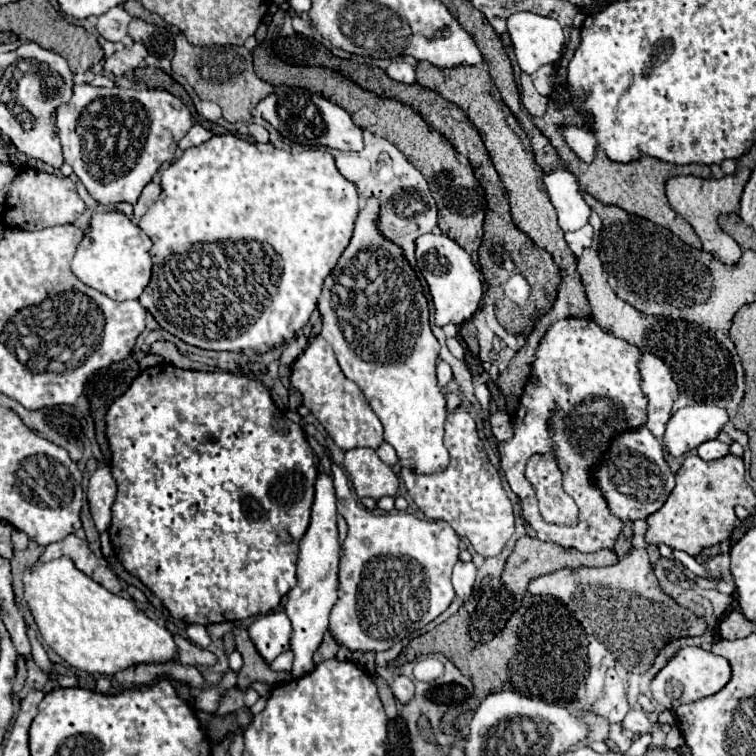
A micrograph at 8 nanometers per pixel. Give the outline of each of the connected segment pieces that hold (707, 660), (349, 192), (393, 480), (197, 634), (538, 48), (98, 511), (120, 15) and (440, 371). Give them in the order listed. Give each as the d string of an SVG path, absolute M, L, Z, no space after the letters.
M682 647L676 655L656 673L650 681L650 689L654 699L666 709L676 709L682 703L698 701L702 697L718 693L730 681L730 665L724 657L718 657L702 647Z
M230 133L214 135L210 137L210 141L186 149L178 161L172 161L162 171L162 195L138 223L140 229L152 239L150 255L154 261L152 279L138 301L144 309L148 309L154 315L160 327L164 327L166 331L170 331L172 335L180 337L190 345L214 351L238 351L246 355L266 353L274 347L288 343L296 335L296 331L308 323L312 311L316 309L324 279L332 273L342 251L350 243L356 217L358 217L358 191L348 179L344 179L338 173L334 157L325 148L318 146L314 149L294 144L291 149L284 150L276 149L270 143L250 143Z
M350 449L344 457L344 469L352 479L358 497L380 499L386 495L396 495L400 479L394 471L382 463L374 449Z
M188 625L186 635L188 635L190 641L194 641L200 647L208 647L210 645L210 637L206 633L206 627L202 627L202 625Z
M528 11L512 13L506 21L518 65L524 73L534 73L542 65L560 59L564 31L552 17L534 15Z
M102 465L94 471L88 483L88 505L98 531L106 531L110 525L110 507L116 499L116 481L110 473L110 467Z
M112 7L110 11L106 11L104 15L98 17L98 33L108 39L108 41L120 41L126 31L128 31L128 23L132 21L132 17L124 11L124 7Z
M444 361L436 363L436 379L438 379L438 387L444 389L446 383L452 379L452 369L448 363L444 363Z

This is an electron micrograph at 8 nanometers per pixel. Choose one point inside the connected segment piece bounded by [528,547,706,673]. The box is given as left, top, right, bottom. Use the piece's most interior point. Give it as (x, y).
(614, 603)

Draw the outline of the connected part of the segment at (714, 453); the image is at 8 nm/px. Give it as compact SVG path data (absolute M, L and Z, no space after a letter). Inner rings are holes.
M712 439L712 441L704 441L700 447L698 447L698 455L704 459L704 461L712 461L712 459L720 459L724 455L728 455L728 445L718 441L718 439Z

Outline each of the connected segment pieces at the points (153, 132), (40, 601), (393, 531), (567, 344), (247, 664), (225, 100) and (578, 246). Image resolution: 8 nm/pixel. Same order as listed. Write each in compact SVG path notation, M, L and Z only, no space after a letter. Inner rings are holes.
M88 83L74 85L72 101L58 109L58 135L62 139L64 159L74 169L78 179L86 185L88 193L102 205L114 205L120 201L136 203L142 189L152 181L162 163L174 159L178 141L192 127L192 115L188 107L168 91L146 89L134 91L124 87L92 87Z
M68 557L26 569L24 599L44 641L66 663L86 673L114 675L140 663L162 663L178 657L178 647L166 627L154 623L132 601L112 595L78 571Z
M332 463L332 479L336 489L338 513L348 523L348 537L342 545L340 571L338 571L338 601L330 613L328 633L340 647L350 651L386 651L394 643L422 629L434 621L454 599L454 589L450 583L452 567L458 561L458 535L446 521L418 519L410 513L370 513L360 507L348 491L348 479L344 469Z
M562 319L552 323L546 333L538 341L536 349L536 361L534 361L534 371L536 371L536 381L528 383L524 389L524 395L520 399L520 409L514 415L514 437L508 443L500 443L502 453L502 469L506 473L506 481L510 489L520 497L522 501L522 515L526 523L536 531L540 541L552 541L562 547L572 547L582 553L594 553L598 549L612 549L616 537L620 535L622 521L614 517L606 505L606 499L602 493L590 485L590 467L600 463L602 451L608 449L608 443L612 435L618 431L634 429L646 423L646 397L640 389L640 375L638 375L638 361L640 349L610 335L608 331L600 329L592 319ZM548 419L552 421L552 429L548 427ZM554 451L558 459L558 467L564 471L564 491L574 499L578 505L578 523L574 527L568 525L556 525L556 523L546 523L542 521L542 515L538 511L538 499L534 493L534 487L524 475L526 461L532 453L546 453Z
M236 629L236 649L244 657L244 667L238 671L238 687L246 689L254 681L264 681L268 685L278 685L284 681L290 681L290 673L280 673L272 671L270 665L262 659L262 655L256 651L254 643L250 641L250 635L246 629Z
M180 33L176 37L176 53L172 57L172 71L180 73L188 79L192 89L200 99L214 101L222 109L222 117L228 123L236 121L250 121L252 109L258 105L260 99L268 97L274 87L260 77L256 77L252 69L252 53L246 47L196 47L186 41Z
M584 225L582 229L578 229L574 233L566 233L566 243L570 245L572 253L576 257L580 257L582 251L586 247L590 247L590 243L592 243L592 225Z

